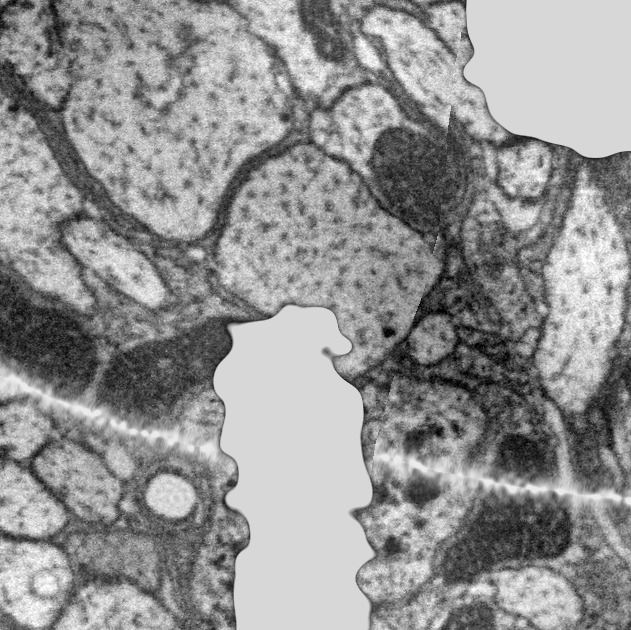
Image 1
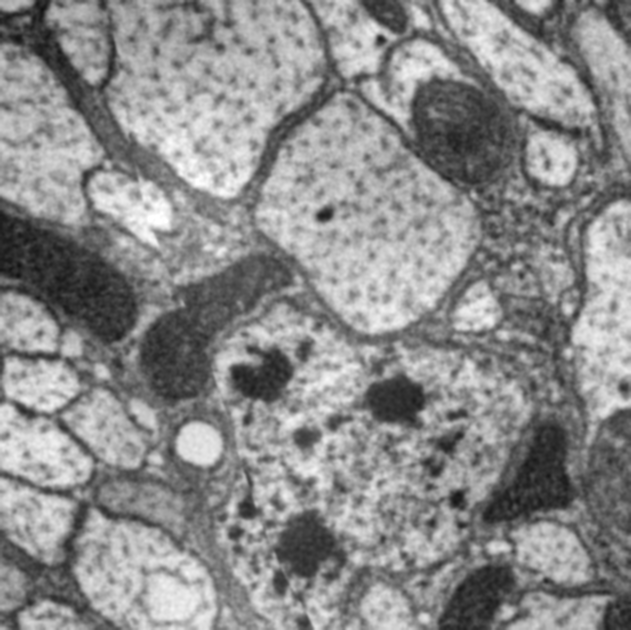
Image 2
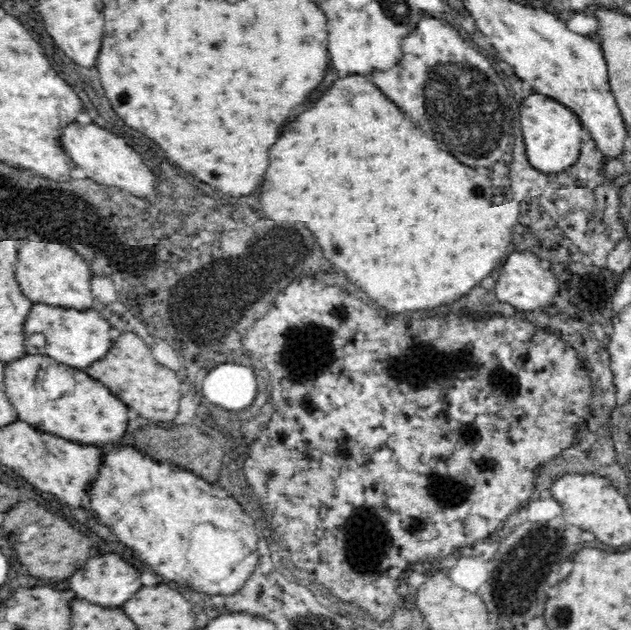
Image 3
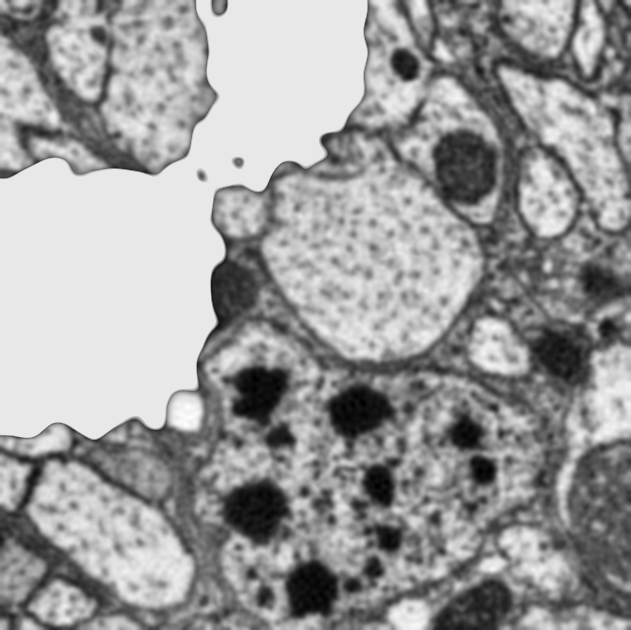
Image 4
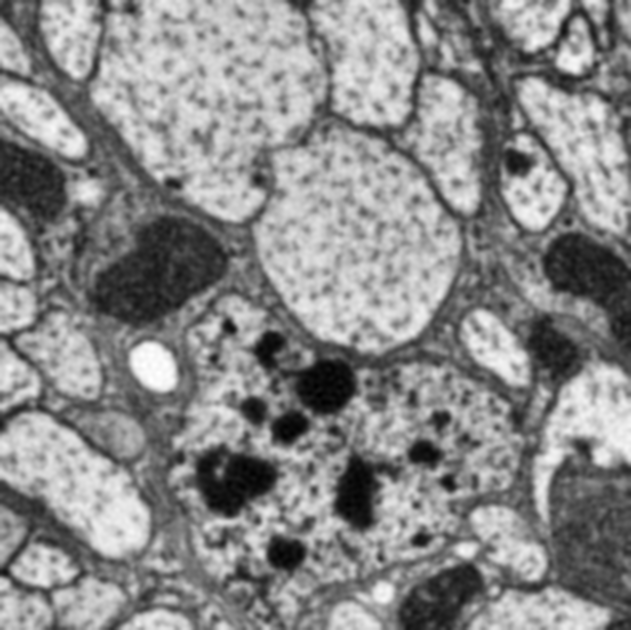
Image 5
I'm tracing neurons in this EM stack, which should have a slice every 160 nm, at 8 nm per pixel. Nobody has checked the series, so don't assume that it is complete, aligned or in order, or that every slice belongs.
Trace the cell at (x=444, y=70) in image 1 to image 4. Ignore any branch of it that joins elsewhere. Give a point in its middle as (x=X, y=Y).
(x=578, y=130)

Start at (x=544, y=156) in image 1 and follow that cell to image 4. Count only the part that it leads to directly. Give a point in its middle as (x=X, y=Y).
(x=548, y=199)

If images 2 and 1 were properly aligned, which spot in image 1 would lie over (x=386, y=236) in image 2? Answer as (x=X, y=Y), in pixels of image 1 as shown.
(x=347, y=297)

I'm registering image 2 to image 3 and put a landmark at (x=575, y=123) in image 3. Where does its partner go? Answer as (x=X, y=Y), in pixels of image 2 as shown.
(x=571, y=163)

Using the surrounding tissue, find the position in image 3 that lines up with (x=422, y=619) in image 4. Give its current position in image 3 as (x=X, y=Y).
(x=475, y=572)

